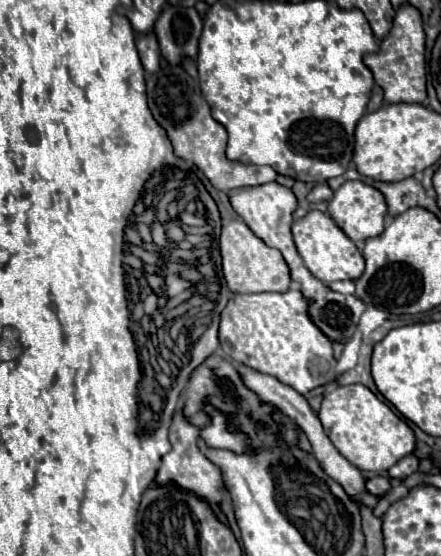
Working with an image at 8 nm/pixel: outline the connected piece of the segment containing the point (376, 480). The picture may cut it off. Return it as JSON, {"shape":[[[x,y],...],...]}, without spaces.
{"shape":[[[373,476],[373,478],[365,480],[365,488],[369,494],[379,496],[379,494],[387,492],[391,488],[391,484],[389,484],[389,478],[385,478],[385,476]]]}

